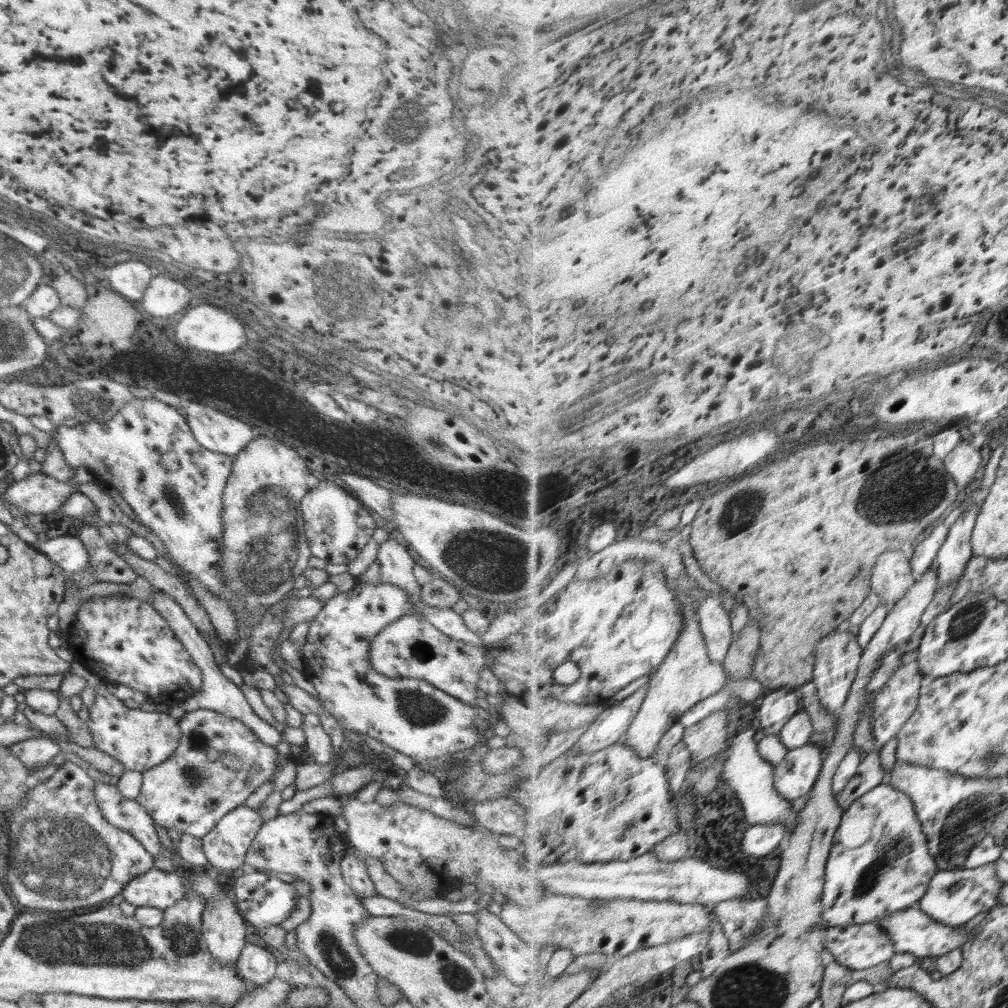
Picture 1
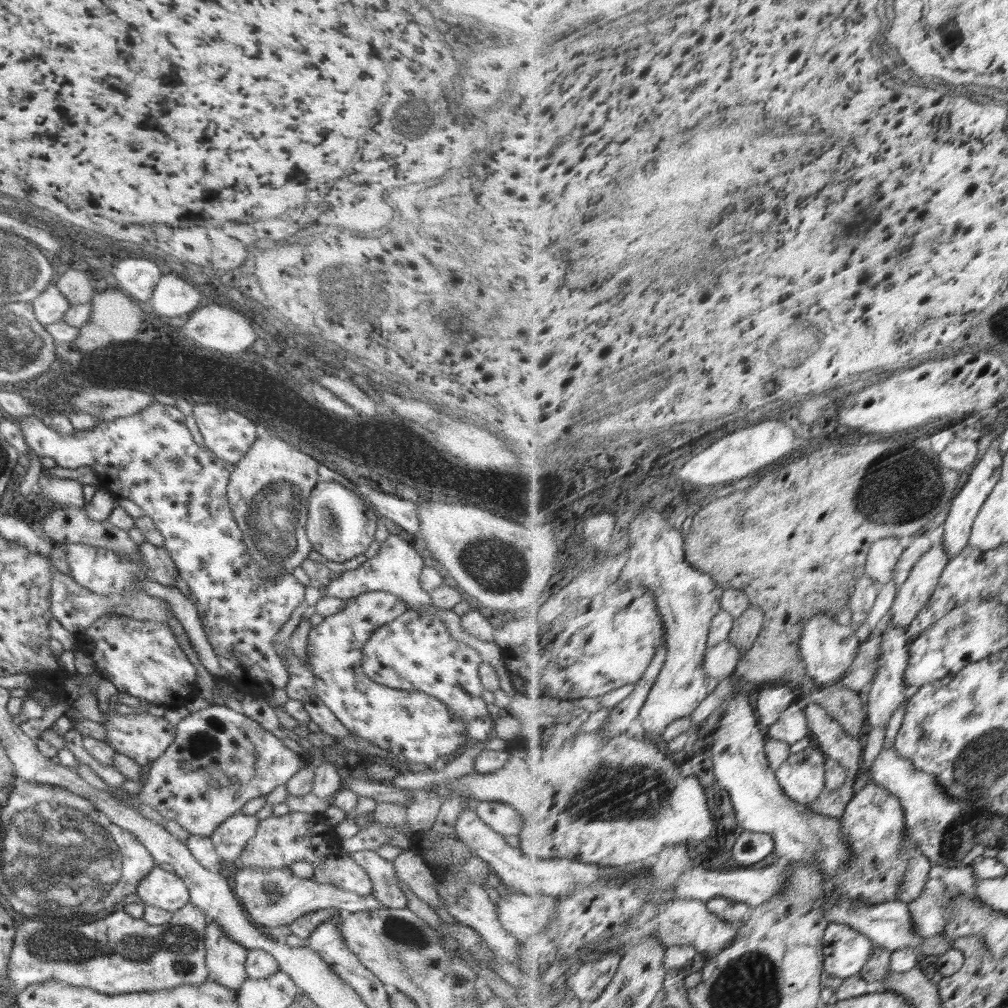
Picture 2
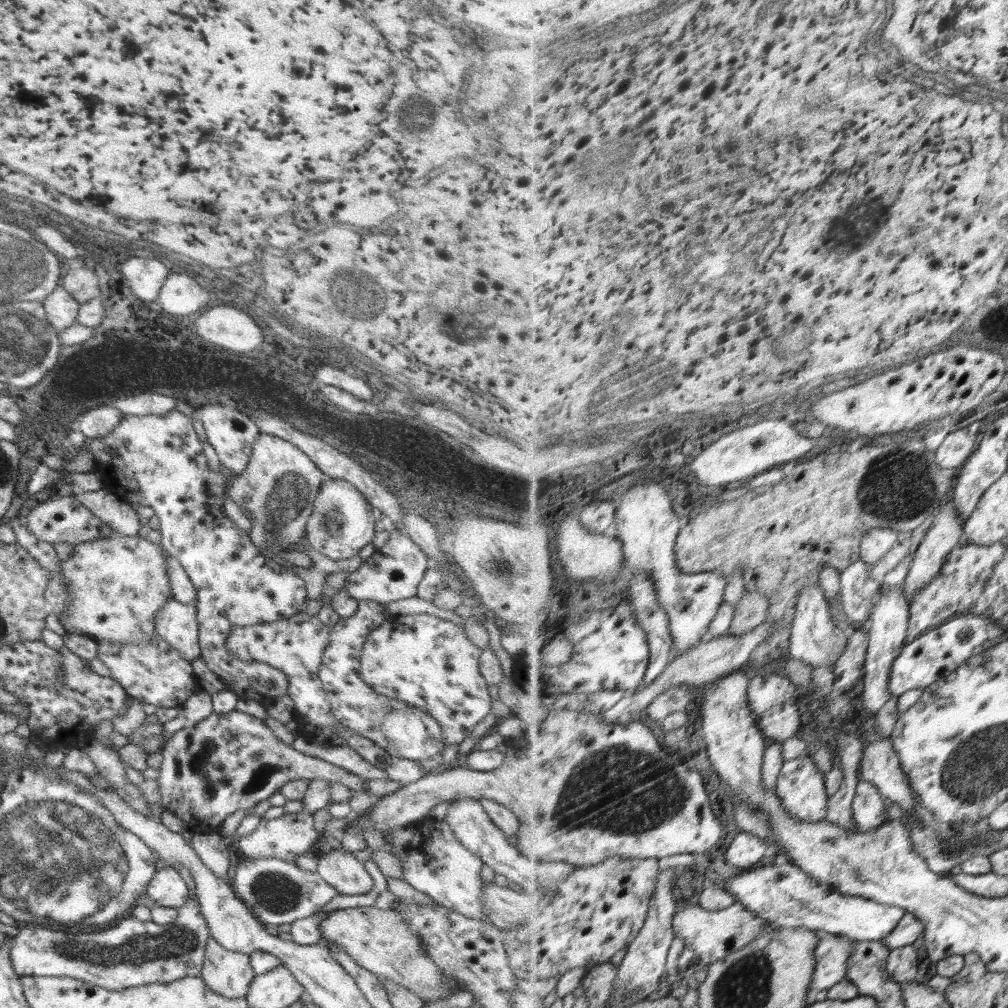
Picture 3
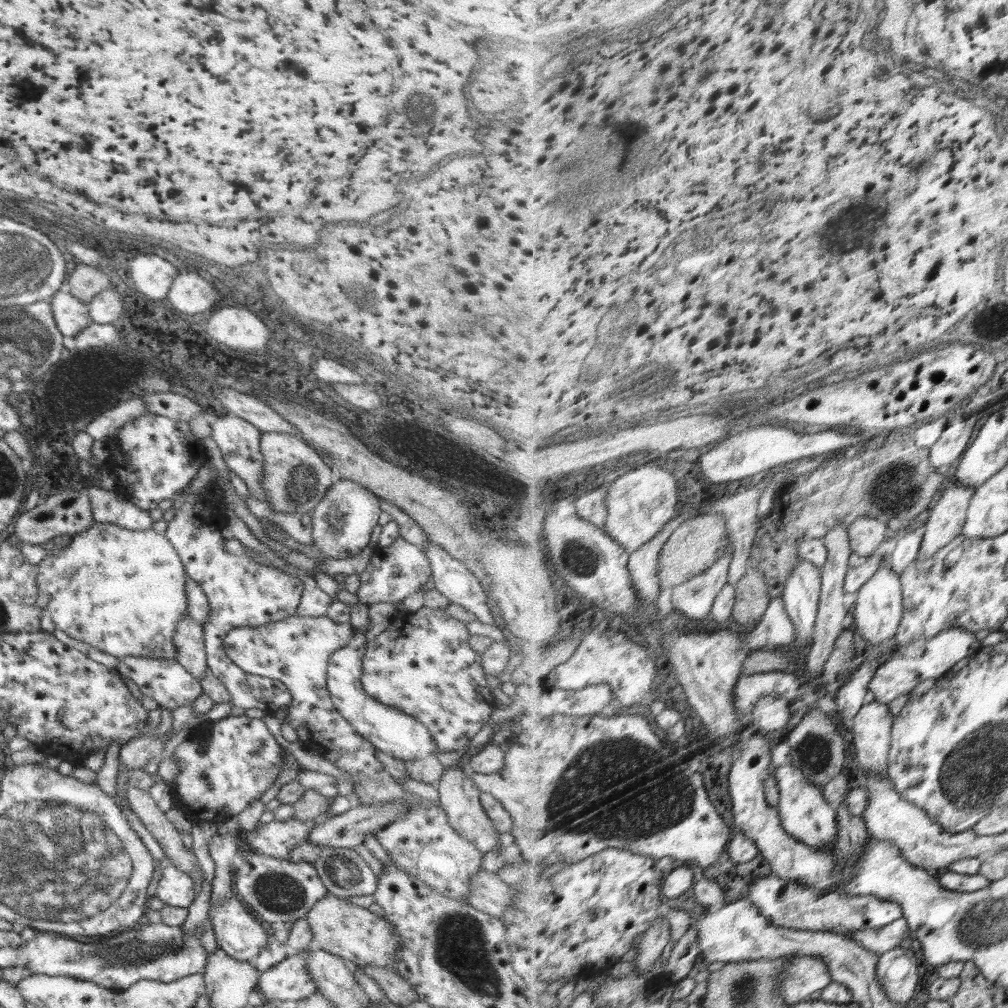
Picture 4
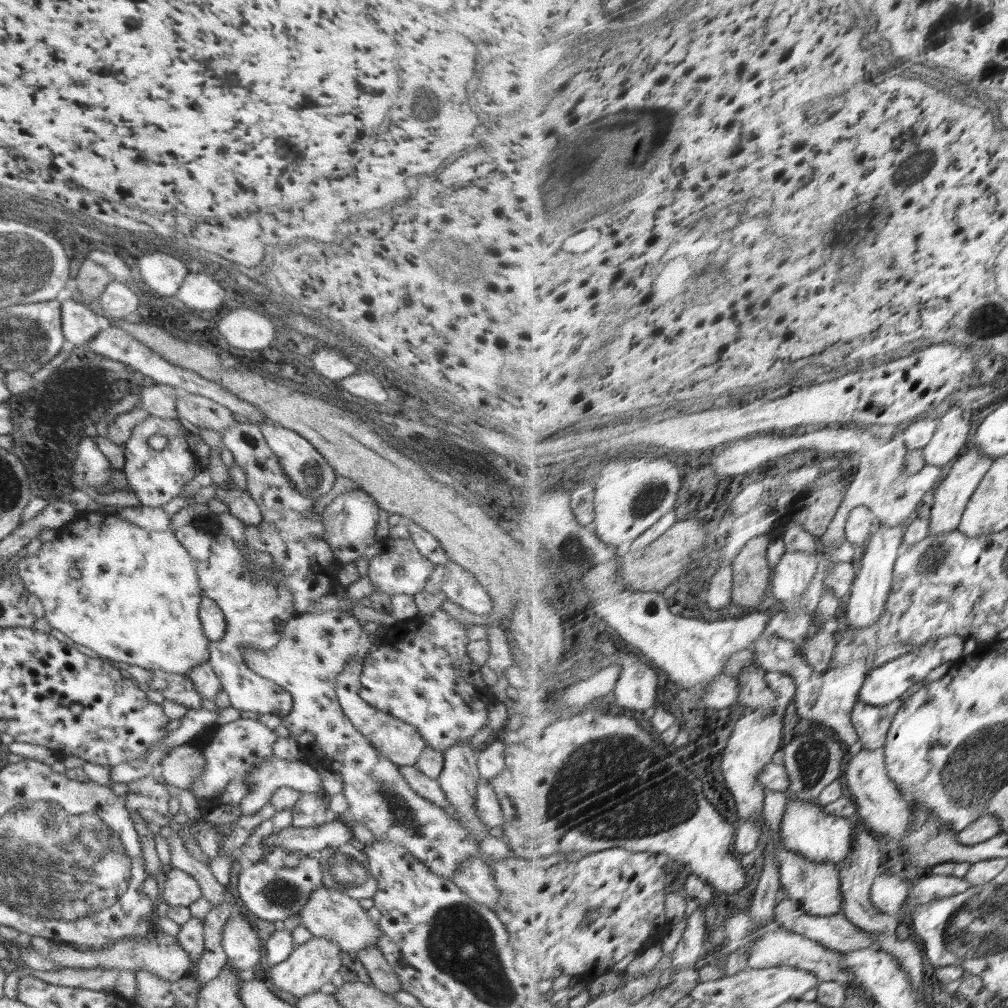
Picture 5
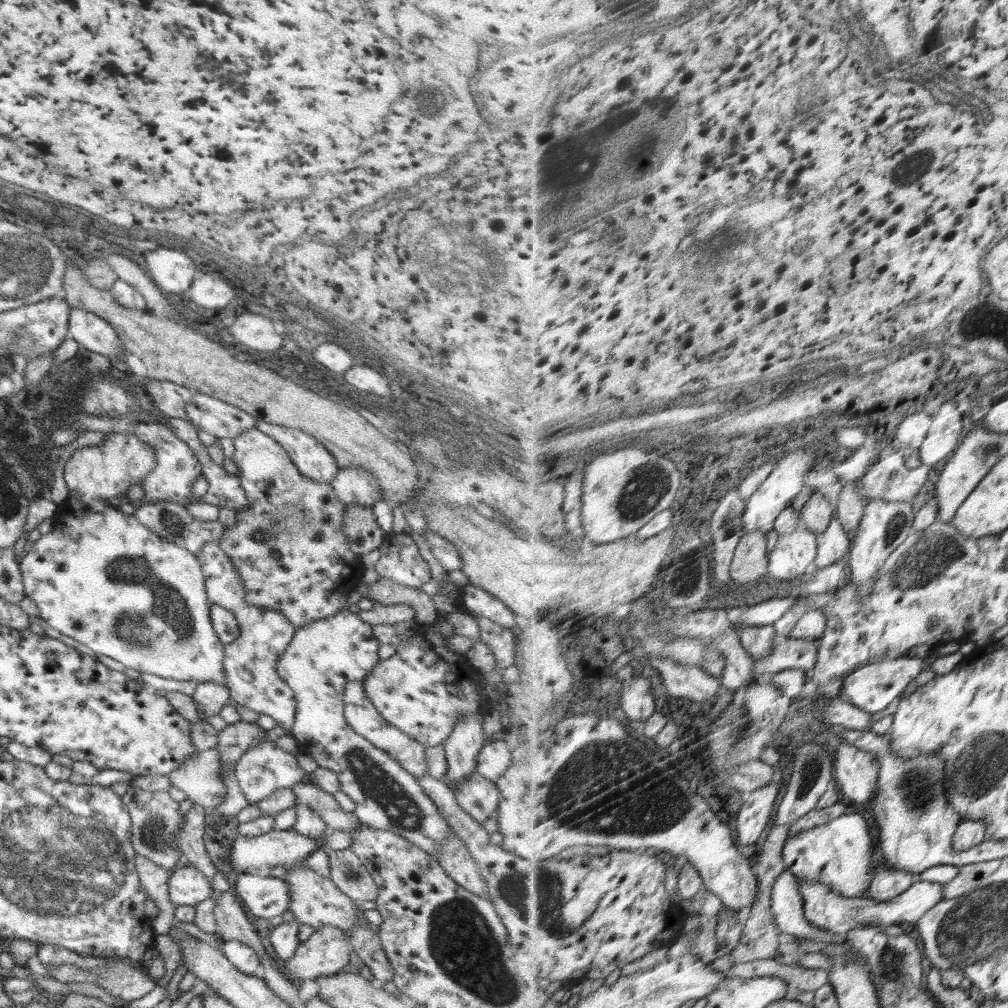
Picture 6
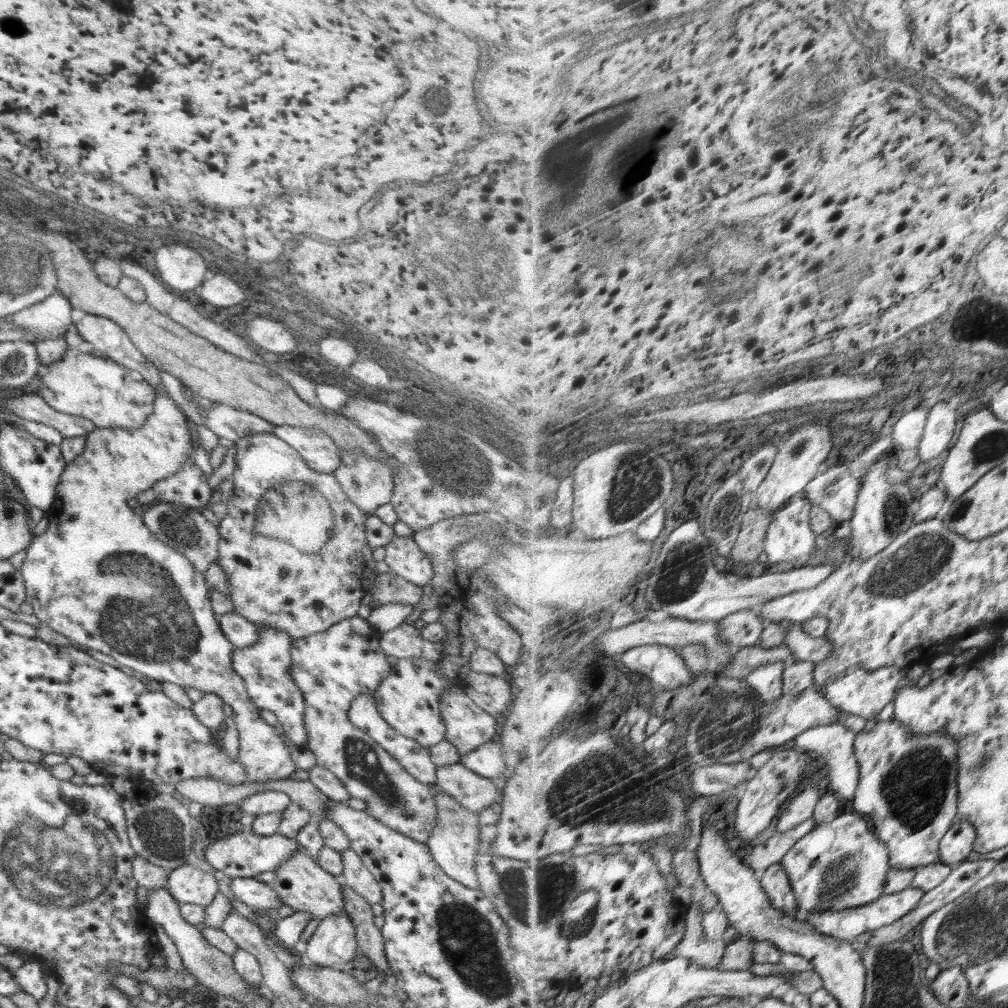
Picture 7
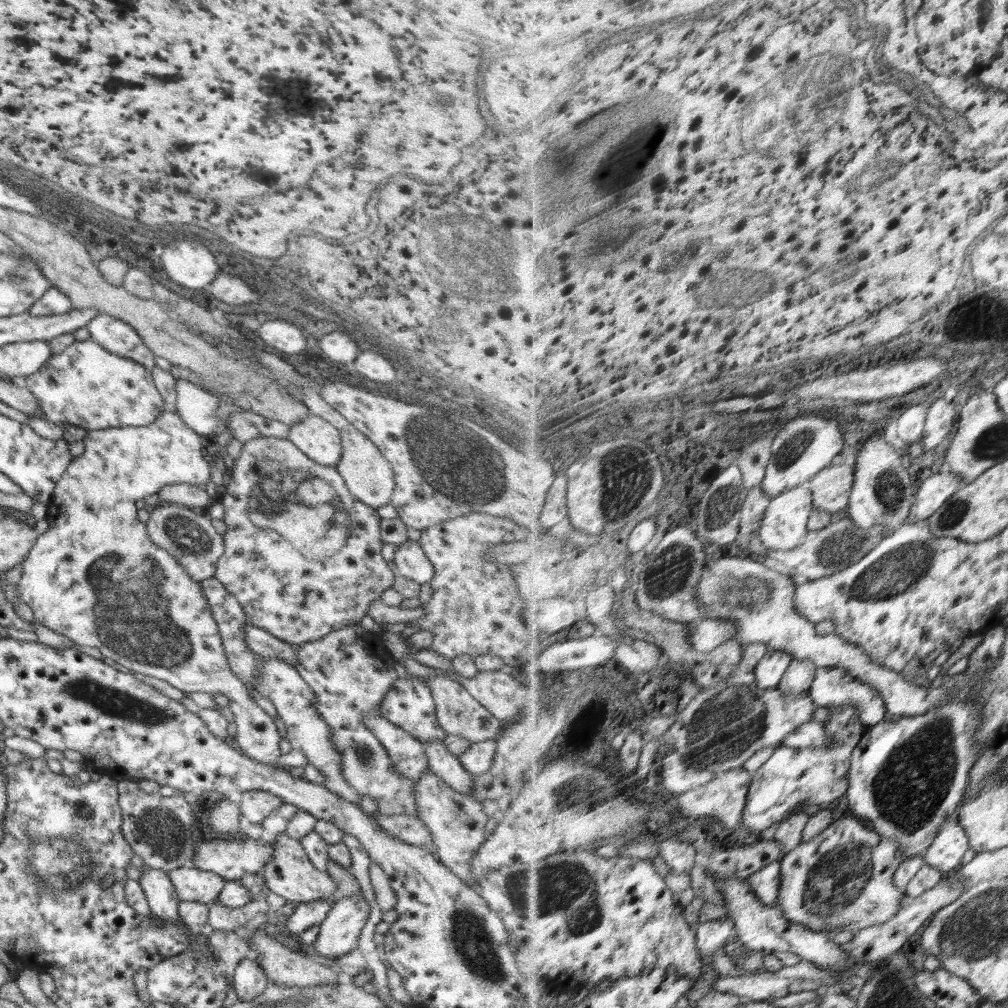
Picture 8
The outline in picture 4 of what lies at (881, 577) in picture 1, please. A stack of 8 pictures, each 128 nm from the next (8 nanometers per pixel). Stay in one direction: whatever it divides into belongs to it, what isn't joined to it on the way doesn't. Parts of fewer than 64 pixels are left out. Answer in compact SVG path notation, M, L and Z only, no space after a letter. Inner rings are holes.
M862 516L856 522L848 528L853 551L862 558L872 556L889 539L889 524L872 516Z

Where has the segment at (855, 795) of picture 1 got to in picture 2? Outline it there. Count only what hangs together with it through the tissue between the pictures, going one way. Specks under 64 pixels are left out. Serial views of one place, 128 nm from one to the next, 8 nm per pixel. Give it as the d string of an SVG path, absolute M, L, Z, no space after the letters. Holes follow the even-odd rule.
M869 727L869 732L868 743L863 753L861 773L857 777L856 795L862 793L873 781L873 767L877 764L878 758L885 752L887 730Z

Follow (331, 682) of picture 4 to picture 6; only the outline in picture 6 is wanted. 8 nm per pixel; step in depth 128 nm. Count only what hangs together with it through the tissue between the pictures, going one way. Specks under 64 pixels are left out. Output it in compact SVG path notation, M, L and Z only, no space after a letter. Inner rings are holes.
M362 682L346 683L346 687L344 687L343 702L343 716L354 732L359 736L366 738L366 740L369 740L369 742L373 746L376 746L376 748L386 752L390 758L396 760L402 768L404 768L409 774L412 774L412 776L415 776L416 779L428 775L425 762L425 747L420 742L417 742L416 739L407 736L404 732L391 726L389 722L386 722L386 720L382 718L374 704L366 698Z

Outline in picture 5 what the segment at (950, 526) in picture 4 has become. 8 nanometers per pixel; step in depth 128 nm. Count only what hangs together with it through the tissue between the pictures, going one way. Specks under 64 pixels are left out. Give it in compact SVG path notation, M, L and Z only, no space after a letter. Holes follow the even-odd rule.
M971 446L958 458L935 494L930 534L937 536L938 534L952 533L959 530L970 500L973 499L975 492L981 486L985 476L989 474L989 470L995 462L994 458L982 456L975 447L972 448Z

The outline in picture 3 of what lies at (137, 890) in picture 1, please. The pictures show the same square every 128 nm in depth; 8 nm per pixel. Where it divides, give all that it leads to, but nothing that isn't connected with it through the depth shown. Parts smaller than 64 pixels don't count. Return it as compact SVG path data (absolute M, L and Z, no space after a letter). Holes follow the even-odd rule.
M160 865L145 892L156 905L179 909L186 904L190 894L188 886L175 866Z

